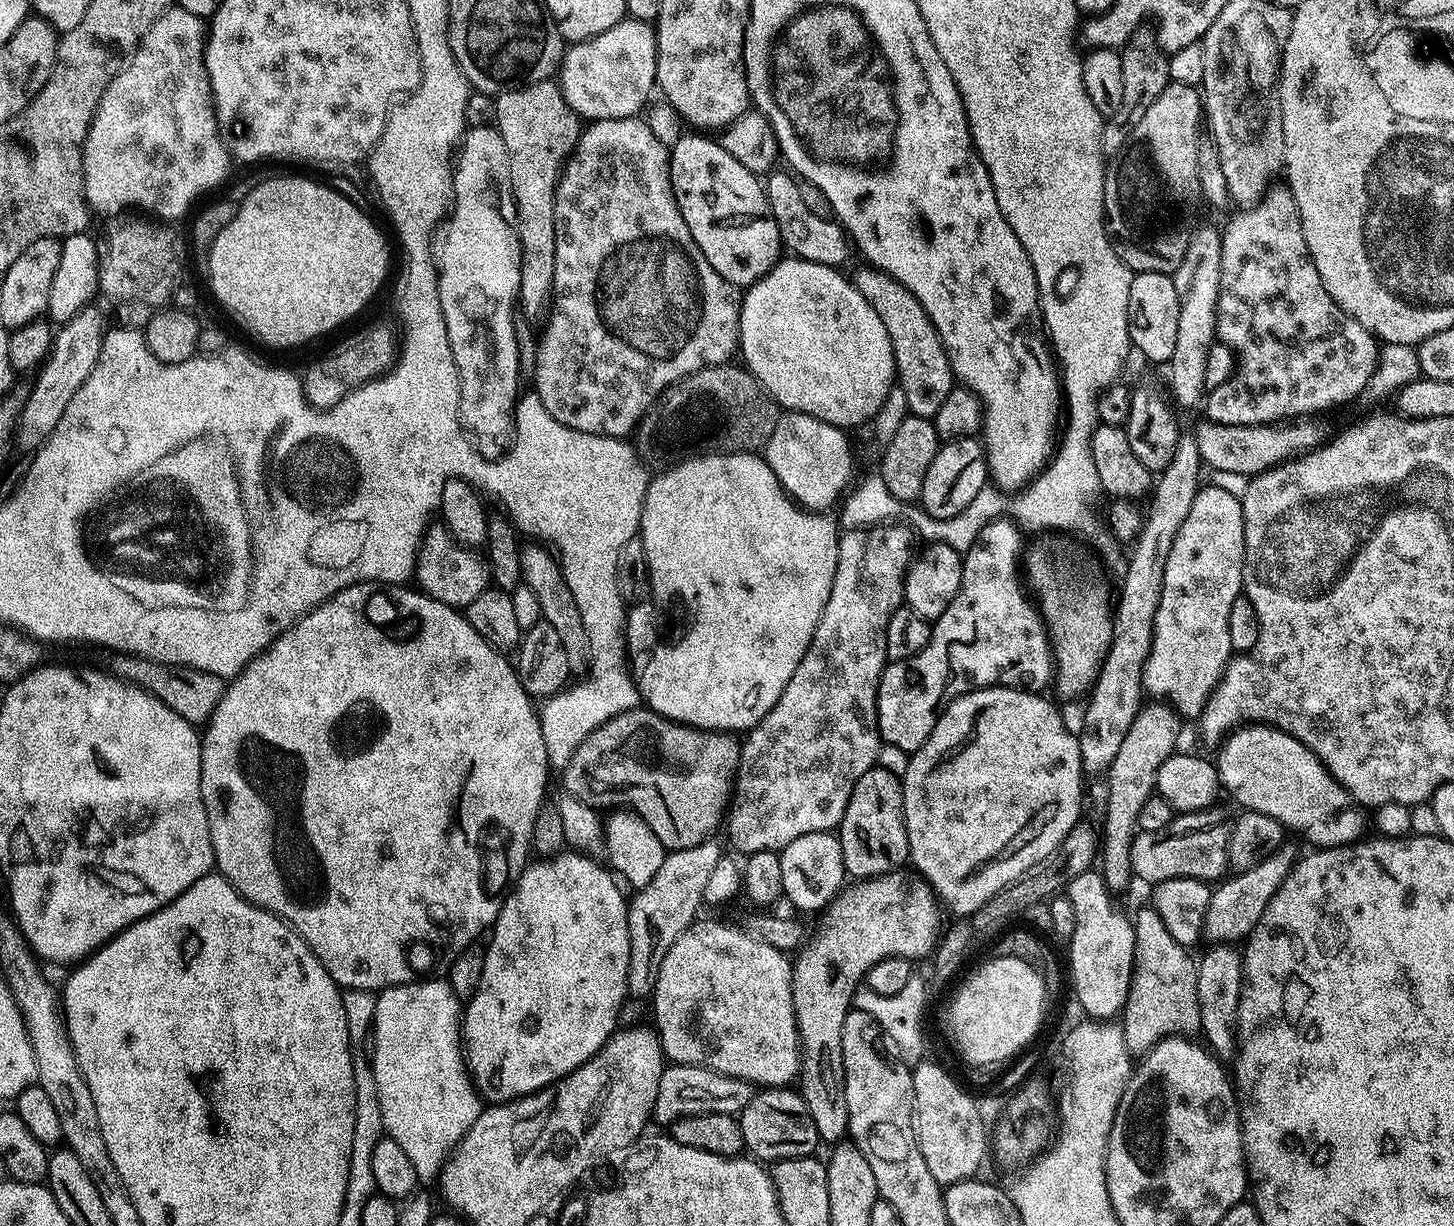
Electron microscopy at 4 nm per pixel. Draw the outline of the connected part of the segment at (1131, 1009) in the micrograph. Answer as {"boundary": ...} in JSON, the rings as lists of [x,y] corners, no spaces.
{"boundary":[[[1145,906],[1137,910],[1134,915],[1132,981],[1122,1009],[1124,1037],[1129,1052],[1147,1054],[1170,1036],[1188,1038],[1193,1035],[1191,1032],[1200,1032],[1198,960],[1192,954],[1174,942],[1170,930],[1166,930],[1166,922],[1158,918],[1155,908]]]}

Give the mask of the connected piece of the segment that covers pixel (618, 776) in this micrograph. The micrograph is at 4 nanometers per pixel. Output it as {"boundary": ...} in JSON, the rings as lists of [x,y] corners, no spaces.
{"boundary":[[[644,706],[632,708],[608,719],[578,746],[562,769],[565,793],[597,810],[628,807],[650,826],[667,851],[693,848],[713,837],[710,835],[719,824],[721,827],[740,767],[740,745],[731,733],[674,723]]]}

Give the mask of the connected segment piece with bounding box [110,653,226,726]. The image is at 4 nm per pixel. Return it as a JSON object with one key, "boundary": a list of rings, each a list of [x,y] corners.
{"boundary":[[[117,653],[111,657],[111,673],[117,679],[135,684],[137,687],[146,689],[155,695],[166,706],[186,718],[186,722],[197,726],[203,725],[212,716],[212,712],[218,706],[218,702],[224,696],[226,687],[221,677],[203,672],[197,668],[186,668],[180,665],[160,664],[155,660],[146,659],[142,656],[131,656],[128,653]]]}

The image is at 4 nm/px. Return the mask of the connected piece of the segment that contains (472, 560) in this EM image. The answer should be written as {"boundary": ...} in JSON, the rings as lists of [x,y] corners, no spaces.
{"boundary":[[[433,523],[416,549],[414,580],[420,583],[417,584],[419,591],[452,608],[467,609],[468,604],[478,598],[478,594],[490,587],[489,565],[485,557],[476,552],[479,551],[458,543],[443,523]]]}

